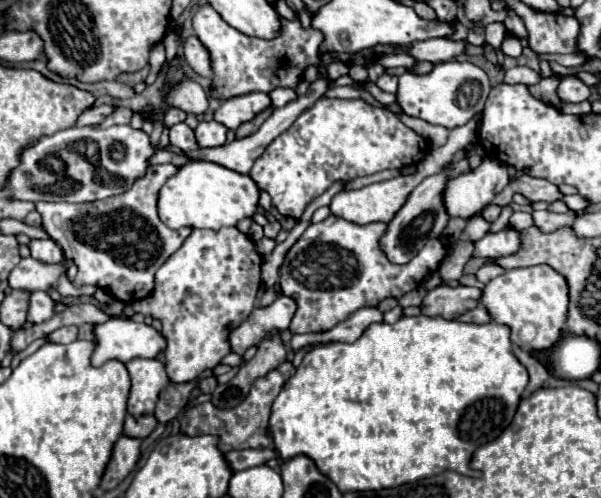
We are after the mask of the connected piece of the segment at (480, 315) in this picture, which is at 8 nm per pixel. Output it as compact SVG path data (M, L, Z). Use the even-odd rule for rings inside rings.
M480 304L480 306L476 306L474 310L464 312L464 314L458 316L456 320L460 320L460 322L476 322L476 324L482 324L482 322L490 322L490 316L488 316L486 308Z

